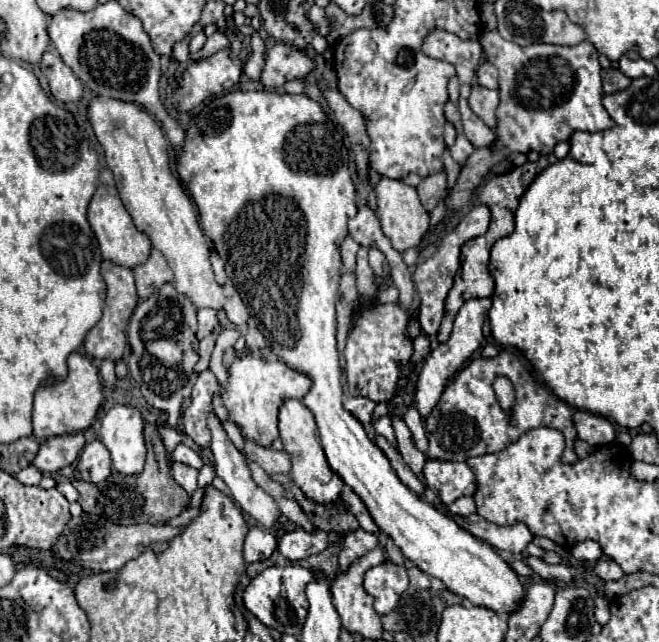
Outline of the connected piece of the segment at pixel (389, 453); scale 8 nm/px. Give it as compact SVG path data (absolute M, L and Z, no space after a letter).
M375 436L375 442L377 442L377 446L385 452L385 456L389 458L389 462L391 462L391 466L393 466L393 470L397 472L397 476L401 478L401 482L405 484L405 486L409 486L415 494L419 494L419 496L423 496L423 492L425 492L425 486L423 486L423 482L413 474L413 470L403 462L403 458L401 458L401 454L383 438L383 436Z

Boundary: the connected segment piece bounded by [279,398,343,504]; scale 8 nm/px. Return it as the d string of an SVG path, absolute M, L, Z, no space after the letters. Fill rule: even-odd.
M285 400L279 408L279 438L291 456L291 476L293 482L303 490L303 494L317 502L317 504L331 504L331 500L339 498L339 492L343 488L343 480L331 470L325 452L319 442L319 430L313 418L313 412L301 402L301 400Z

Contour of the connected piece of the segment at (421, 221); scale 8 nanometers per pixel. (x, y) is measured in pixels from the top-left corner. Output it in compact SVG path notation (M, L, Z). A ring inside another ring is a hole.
M383 176L375 186L375 194L377 194L377 216L379 216L379 222L381 222L381 230L391 240L393 248L403 252L407 248L417 246L421 236L429 228L429 214L419 204L417 190L413 186L403 184L401 180L393 180L393 178Z

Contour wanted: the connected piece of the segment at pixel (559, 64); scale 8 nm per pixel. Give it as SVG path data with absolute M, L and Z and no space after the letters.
M485 30L483 38L483 52L487 56L487 60L491 64L497 66L499 70L499 96L501 96L501 104L497 108L497 128L495 128L495 142L491 146L485 148L475 148L473 154L467 158L465 166L459 172L457 184L453 186L453 190L447 194L445 198L445 206L447 210L453 212L461 212L473 198L473 192L479 188L479 184L485 180L487 172L501 162L503 158L511 156L513 152L537 152L541 156L551 154L557 142L569 140L573 132L583 130L583 132L601 132L607 128L613 128L615 122L613 118L607 114L607 110L601 104L603 98L603 90L601 90L601 66L597 60L597 52L589 42L577 44L577 46L555 46L555 44L531 44L531 46L517 46L511 44L507 40L503 40L499 36L497 30Z

